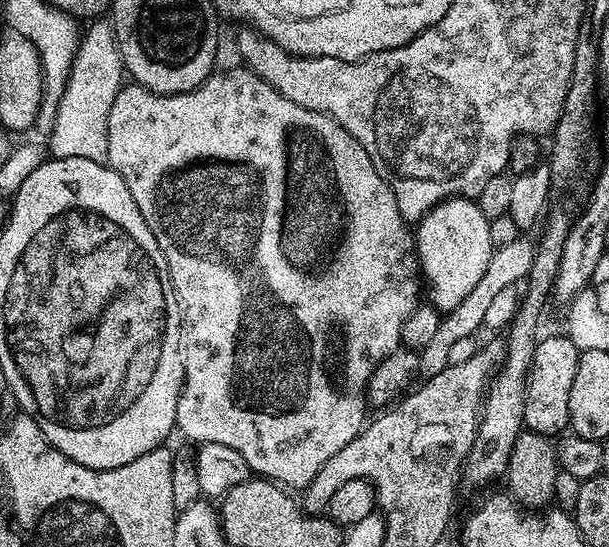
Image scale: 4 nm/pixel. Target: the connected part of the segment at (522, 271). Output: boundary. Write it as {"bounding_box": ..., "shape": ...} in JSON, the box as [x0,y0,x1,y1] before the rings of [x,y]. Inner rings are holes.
{"bounding_box":[419,236,535,378],"shape":[[[520,236],[511,240],[509,244],[496,247],[491,260],[487,264],[487,272],[483,272],[479,284],[475,284],[475,288],[471,288],[471,293],[463,299],[463,304],[459,304],[459,308],[448,311],[442,317],[439,329],[435,332],[435,337],[419,351],[419,370],[425,378],[443,372],[443,368],[450,365],[449,357],[454,343],[458,343],[464,337],[473,338],[476,335],[476,330],[485,326],[487,307],[492,303],[494,296],[503,288],[517,286],[528,279],[535,246],[532,241],[529,243],[525,238],[528,237]]]}

